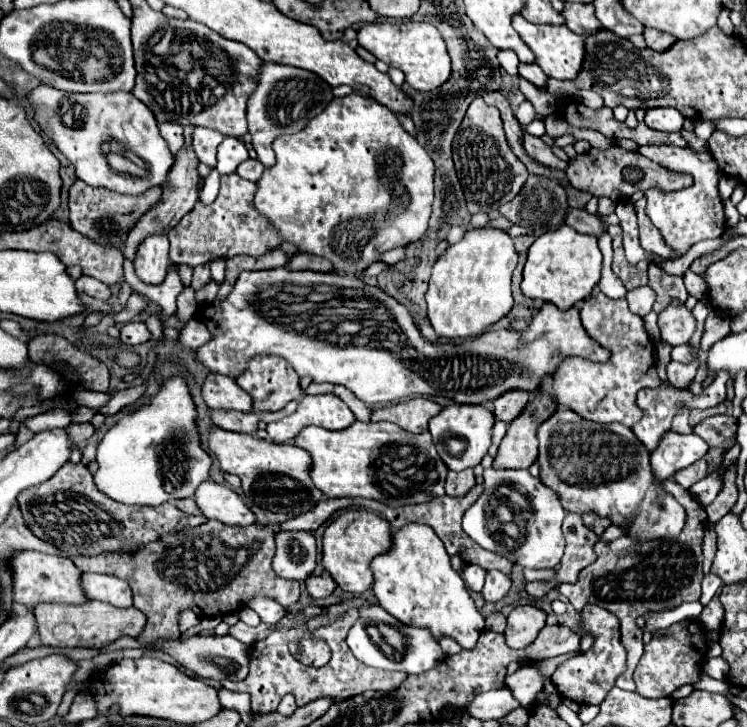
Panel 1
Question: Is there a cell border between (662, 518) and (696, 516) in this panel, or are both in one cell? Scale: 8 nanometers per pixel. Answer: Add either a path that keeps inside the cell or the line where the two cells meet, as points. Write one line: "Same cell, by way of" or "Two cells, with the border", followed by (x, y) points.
Two cells, with the border (646, 541), (675, 539), (679, 534), (682, 534), (685, 527), (687, 511), (673, 494), (666, 491)

